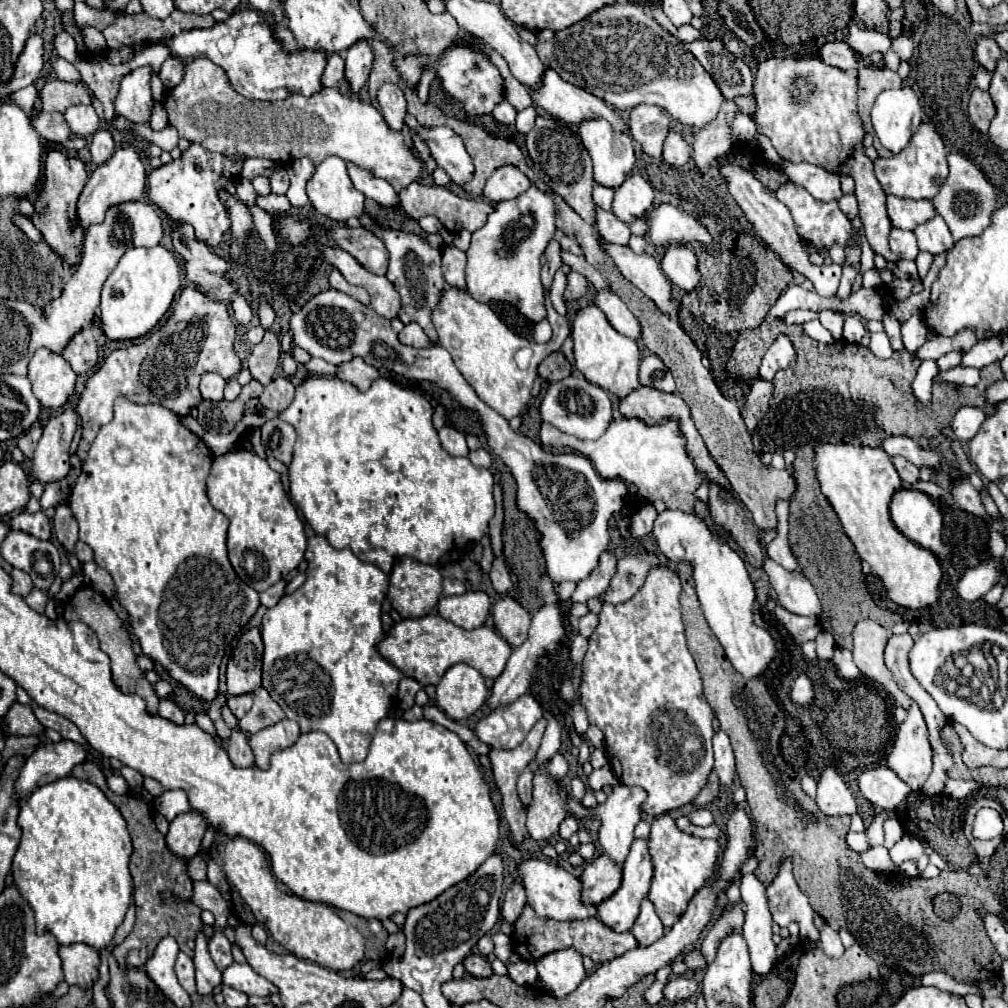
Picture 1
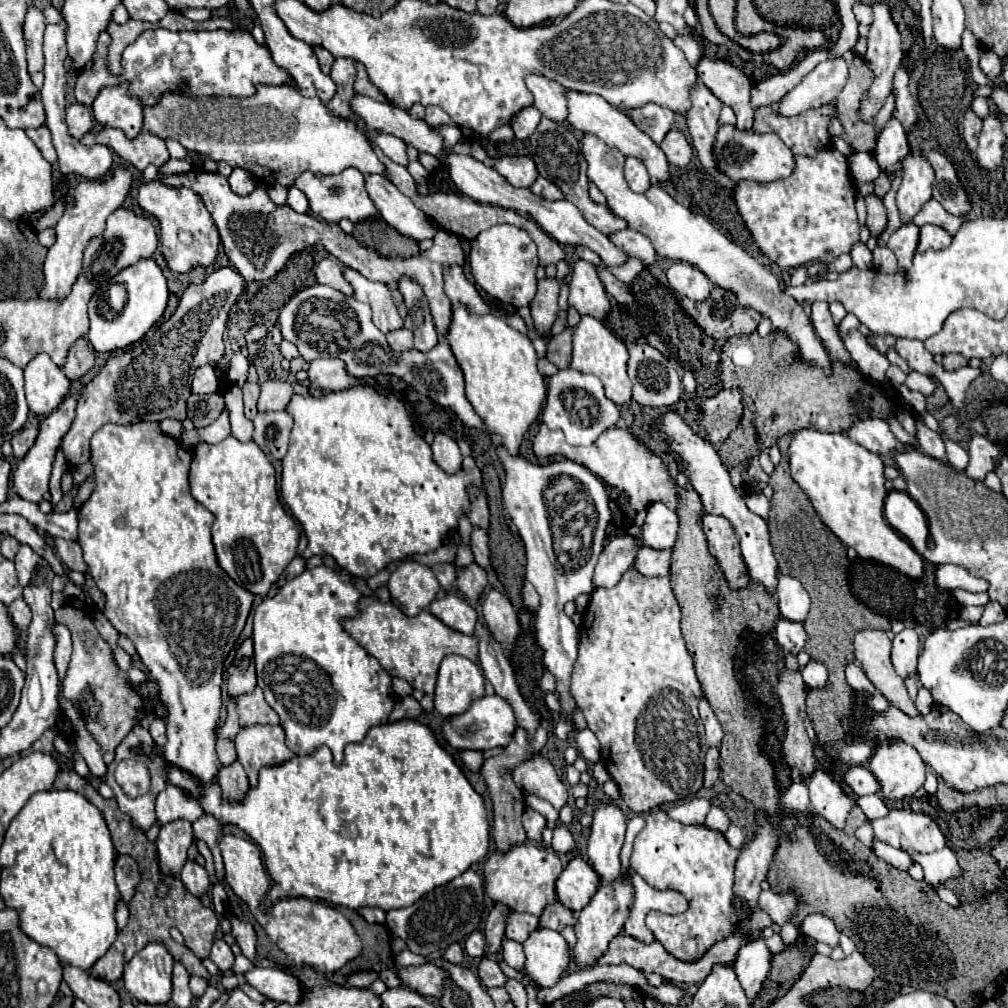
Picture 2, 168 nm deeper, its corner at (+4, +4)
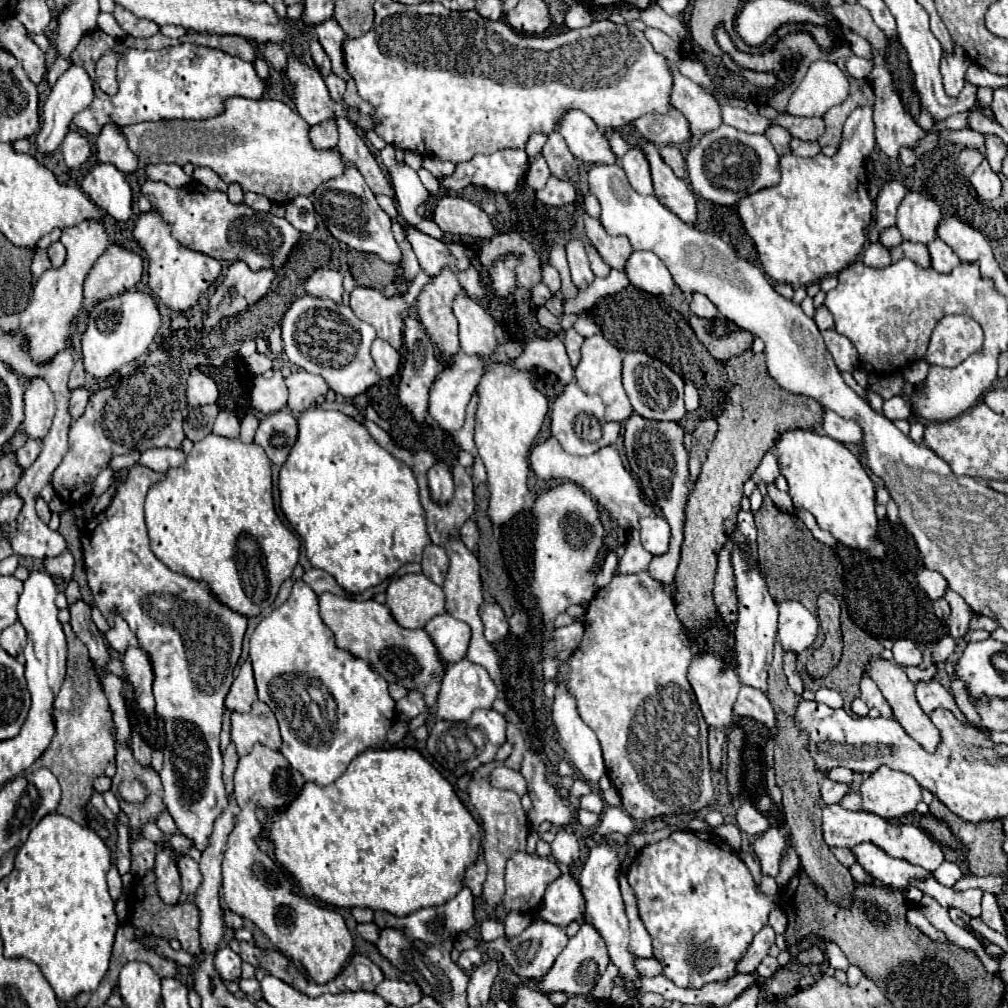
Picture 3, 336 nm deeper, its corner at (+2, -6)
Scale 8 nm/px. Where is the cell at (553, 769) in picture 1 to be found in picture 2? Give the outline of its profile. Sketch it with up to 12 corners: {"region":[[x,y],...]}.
{"region":[[540,756],[510,772],[514,784],[548,800],[566,804],[566,784]]}

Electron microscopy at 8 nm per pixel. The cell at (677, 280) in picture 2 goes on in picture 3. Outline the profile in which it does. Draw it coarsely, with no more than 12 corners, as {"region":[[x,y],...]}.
{"region":[[704,294],[690,296],[690,310],[700,318],[714,318],[716,306]]}

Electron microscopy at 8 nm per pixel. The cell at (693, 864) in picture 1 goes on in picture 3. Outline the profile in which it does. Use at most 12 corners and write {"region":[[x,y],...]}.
{"region":[[712,832],[626,874],[680,988],[734,976],[776,898]]}

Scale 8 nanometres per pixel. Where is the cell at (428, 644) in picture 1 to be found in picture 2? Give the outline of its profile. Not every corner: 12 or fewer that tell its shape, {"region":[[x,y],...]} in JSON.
{"region":[[362,596],[342,626],[414,690],[434,694],[444,656],[478,662],[474,636],[430,610],[410,618]]}

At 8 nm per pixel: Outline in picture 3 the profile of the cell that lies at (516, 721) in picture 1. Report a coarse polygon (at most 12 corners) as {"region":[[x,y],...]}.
{"region":[[474,710],[460,724],[436,720],[426,748],[456,776],[494,760],[506,718]]}

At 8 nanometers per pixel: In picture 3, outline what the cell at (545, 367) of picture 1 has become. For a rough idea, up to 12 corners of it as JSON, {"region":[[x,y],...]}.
{"region":[[566,330],[564,346],[570,366],[580,360],[580,346],[584,338],[574,330]]}

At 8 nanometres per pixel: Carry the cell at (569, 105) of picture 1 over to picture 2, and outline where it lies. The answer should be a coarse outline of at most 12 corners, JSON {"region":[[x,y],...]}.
{"region":[[568,92],[568,124],[670,182],[662,148],[602,96]]}

